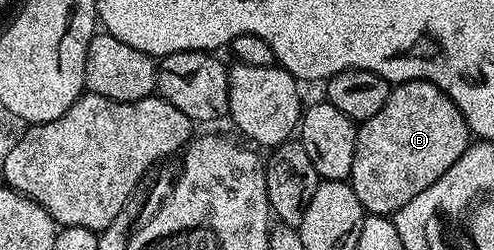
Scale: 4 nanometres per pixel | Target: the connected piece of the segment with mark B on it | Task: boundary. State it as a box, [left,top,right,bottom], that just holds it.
[348,79,471,217]

